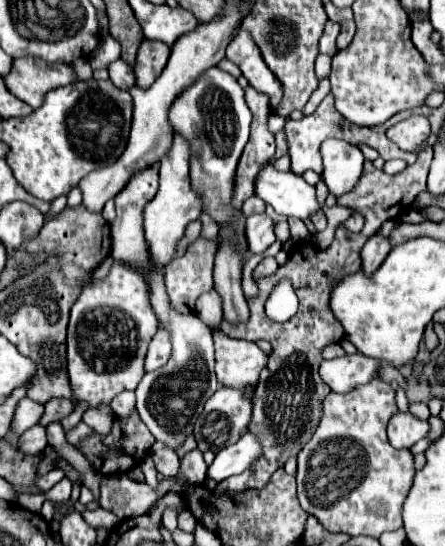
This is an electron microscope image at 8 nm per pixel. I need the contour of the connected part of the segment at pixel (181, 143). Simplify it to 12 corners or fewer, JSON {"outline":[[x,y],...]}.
{"outline":[[175,135],[145,207],[155,265],[173,261],[201,203],[189,183],[189,143]]}

